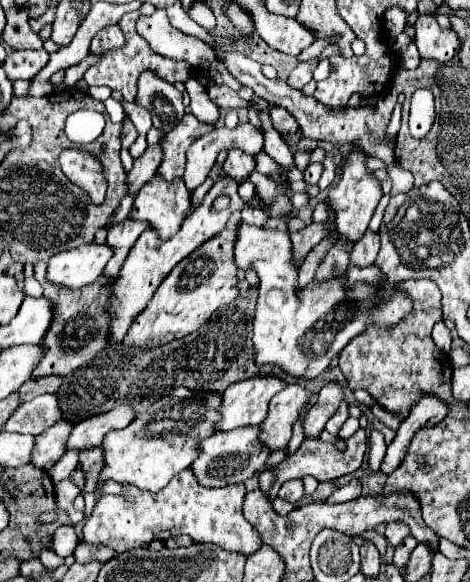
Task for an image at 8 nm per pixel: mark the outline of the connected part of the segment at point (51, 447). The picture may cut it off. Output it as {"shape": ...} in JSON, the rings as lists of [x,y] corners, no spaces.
{"shape":[[[60,419],[52,427],[48,427],[42,435],[38,435],[36,449],[32,453],[32,463],[38,469],[48,471],[66,453],[66,439],[72,429],[74,429],[74,423]]]}

